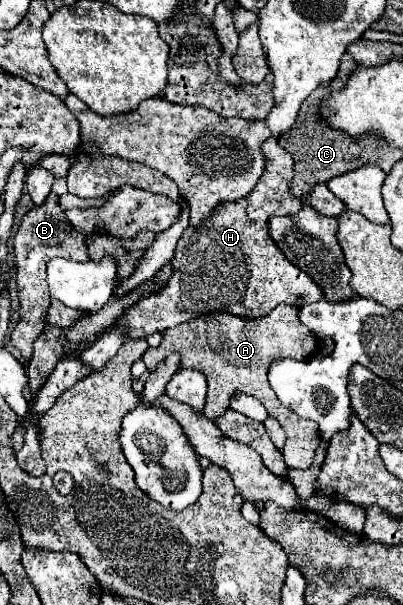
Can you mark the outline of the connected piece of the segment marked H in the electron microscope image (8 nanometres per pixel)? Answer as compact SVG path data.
M273 136L263 144L263 152L269 164L253 192L233 204L221 204L201 228L187 228L173 256L175 272L169 284L161 292L139 300L117 320L117 324L127 326L125 334L129 338L147 338L153 332L163 332L201 314L227 312L253 320L265 316L277 302L301 308L303 304L325 298L321 286L293 266L277 246L273 246L267 232L269 216L299 212L301 200L289 196L293 156L289 156Z

